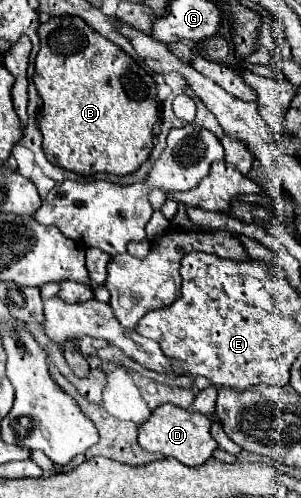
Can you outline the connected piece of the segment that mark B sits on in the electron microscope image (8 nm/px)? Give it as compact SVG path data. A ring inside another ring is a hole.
M51 17L39 27L41 49L35 57L35 87L43 97L43 113L39 129L43 133L45 157L77 175L113 173L129 175L147 161L153 151L153 127L159 121L157 85L153 77L135 63L121 47L105 41L79 17Z

